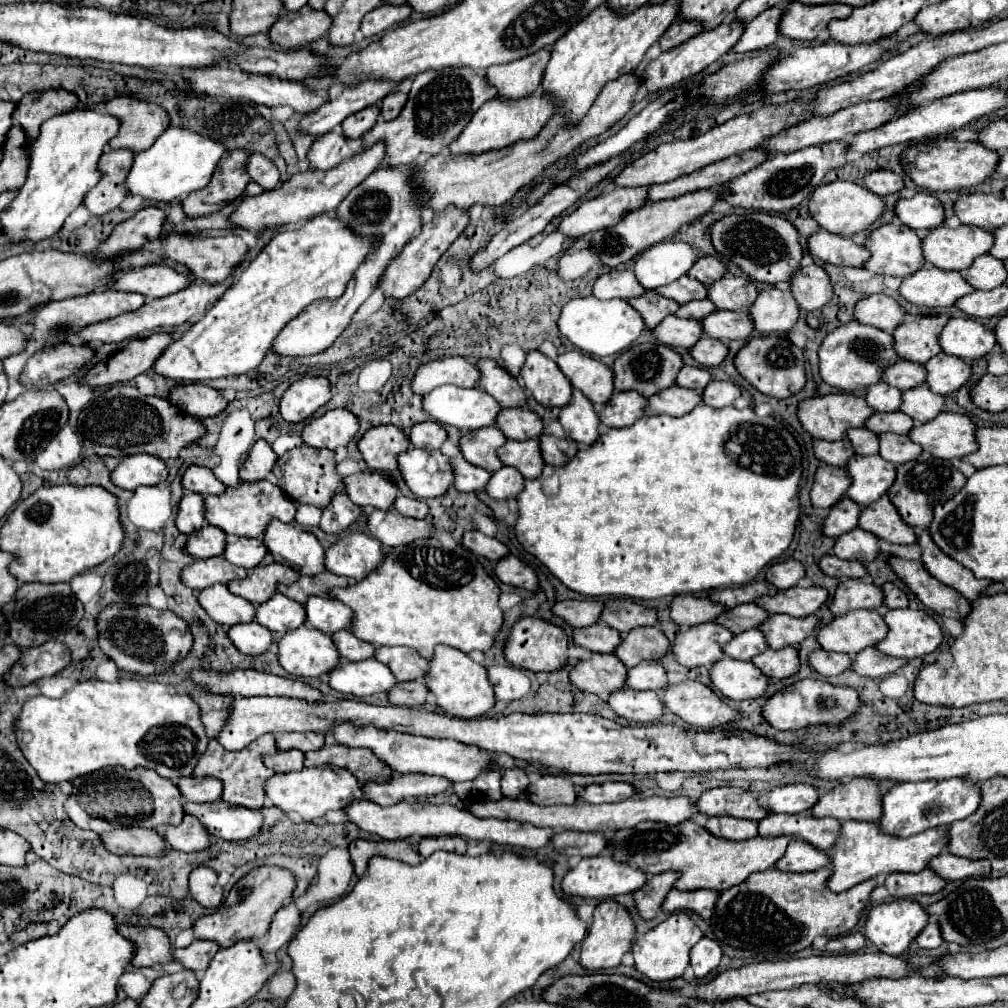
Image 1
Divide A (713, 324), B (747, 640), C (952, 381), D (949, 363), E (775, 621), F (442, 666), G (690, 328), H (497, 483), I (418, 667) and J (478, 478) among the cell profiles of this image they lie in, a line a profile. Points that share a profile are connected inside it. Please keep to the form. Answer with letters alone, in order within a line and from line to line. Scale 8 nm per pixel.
A
B
C D
E
F
G
H
I
J

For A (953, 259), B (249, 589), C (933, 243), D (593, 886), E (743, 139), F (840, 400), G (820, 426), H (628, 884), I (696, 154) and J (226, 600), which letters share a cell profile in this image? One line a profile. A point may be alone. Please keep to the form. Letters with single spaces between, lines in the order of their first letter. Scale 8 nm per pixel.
A C
B
D H
E I
F G
J

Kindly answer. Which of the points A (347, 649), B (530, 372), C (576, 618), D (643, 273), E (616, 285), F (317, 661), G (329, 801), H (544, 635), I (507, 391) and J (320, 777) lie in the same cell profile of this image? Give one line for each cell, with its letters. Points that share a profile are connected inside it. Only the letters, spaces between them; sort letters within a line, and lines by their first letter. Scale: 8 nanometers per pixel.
A
B
C
D
E
F
G J
H
I

